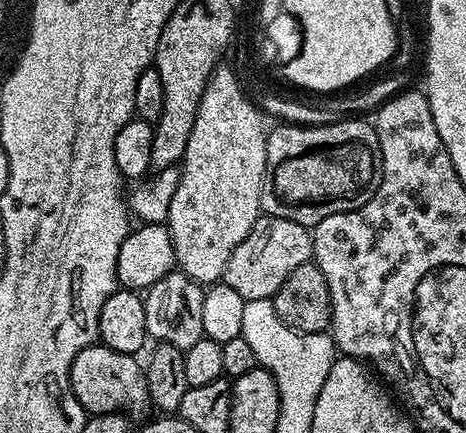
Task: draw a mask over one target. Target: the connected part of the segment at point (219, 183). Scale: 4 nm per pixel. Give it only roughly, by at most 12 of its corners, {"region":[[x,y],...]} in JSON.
{"region":[[216,67],[165,224],[220,282],[261,214],[269,127]]}

